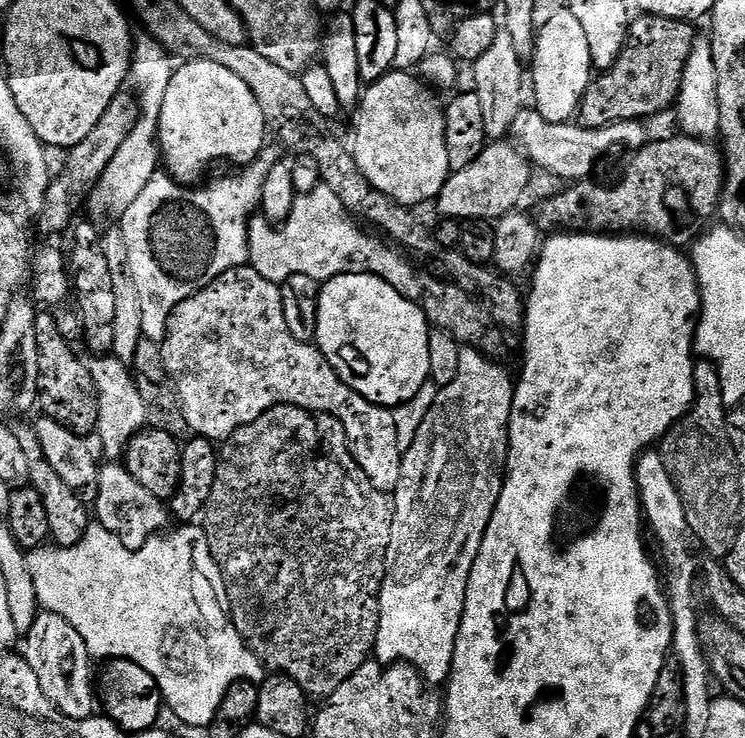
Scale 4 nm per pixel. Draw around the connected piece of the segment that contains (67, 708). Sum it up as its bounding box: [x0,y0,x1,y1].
[22,610,98,720]

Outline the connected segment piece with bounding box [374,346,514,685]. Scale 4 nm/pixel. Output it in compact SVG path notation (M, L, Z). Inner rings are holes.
M467 346L459 349L460 357L456 360L456 377L449 382L445 388L441 387L436 393L433 405L429 412L418 425L413 442L416 448L410 446L412 456L403 453L407 458L408 464L400 461L400 475L404 477L404 496L400 496L400 520L392 520L396 523L396 536L390 536L392 546L392 560L386 560L384 563L384 581L380 590L380 621L376 636L374 656L379 663L385 666L395 665L397 662L411 664L425 681L443 685L452 672L452 655L456 639L460 633L460 623L464 613L464 603L466 602L466 590L468 589L468 579L472 573L474 562L478 558L478 550L482 546L482 538L490 526L488 512L494 514L498 506L498 498L502 494L504 477L508 467L508 427L510 426L510 414L512 413L512 393L514 391L513 377L508 377L506 369L495 359L489 358L483 352L477 352L475 348Z

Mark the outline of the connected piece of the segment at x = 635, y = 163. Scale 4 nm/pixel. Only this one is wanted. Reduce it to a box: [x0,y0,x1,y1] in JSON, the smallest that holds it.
[538,135,723,247]

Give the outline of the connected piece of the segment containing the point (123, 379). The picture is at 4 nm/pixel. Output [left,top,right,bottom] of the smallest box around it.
[87,354,147,461]

